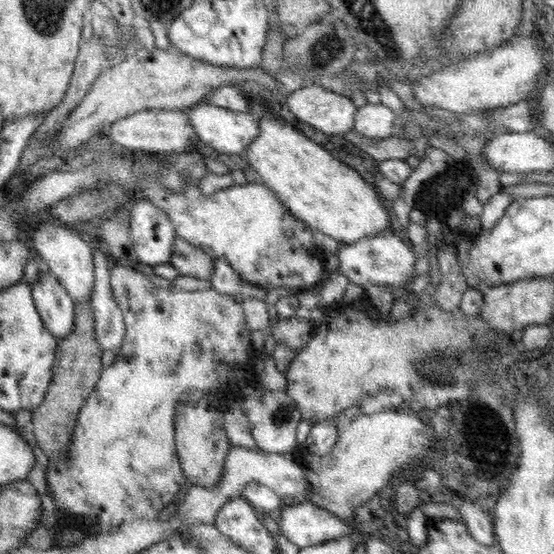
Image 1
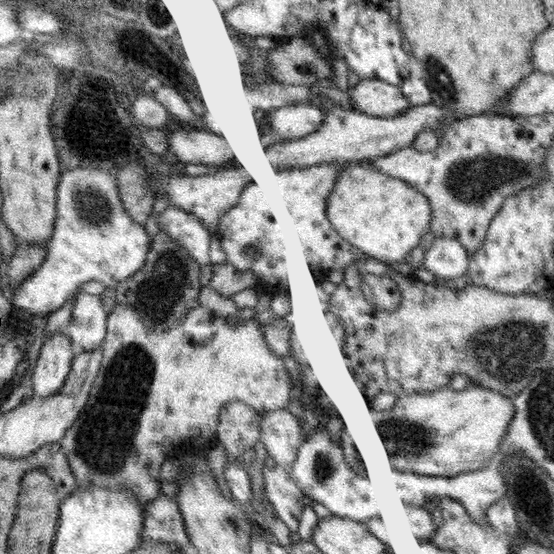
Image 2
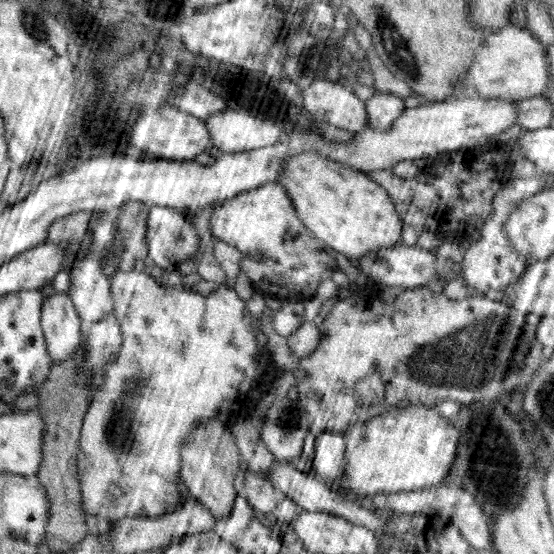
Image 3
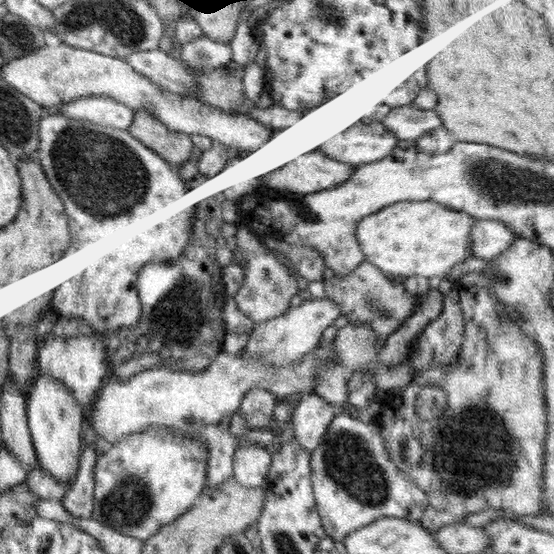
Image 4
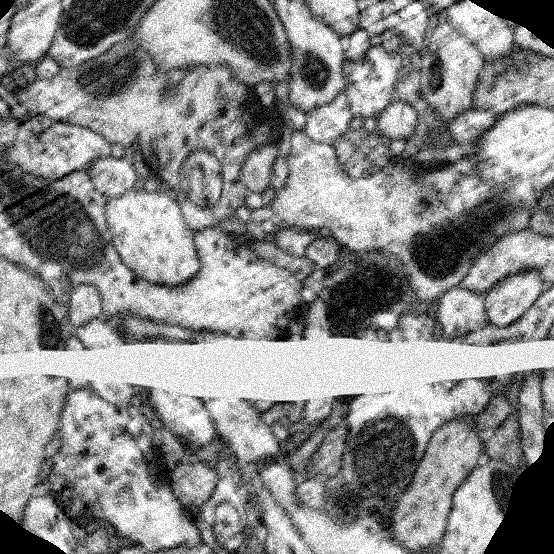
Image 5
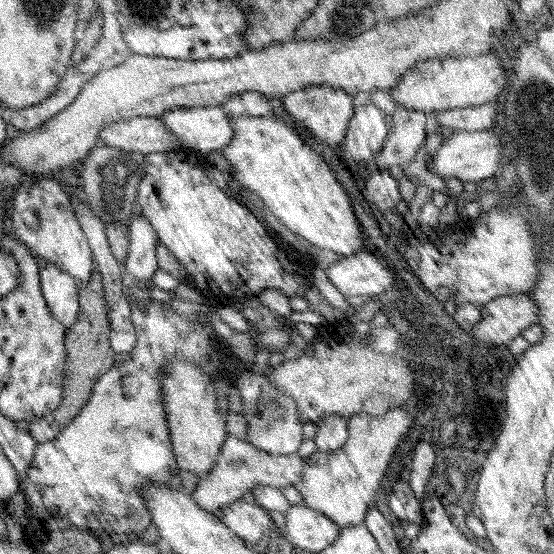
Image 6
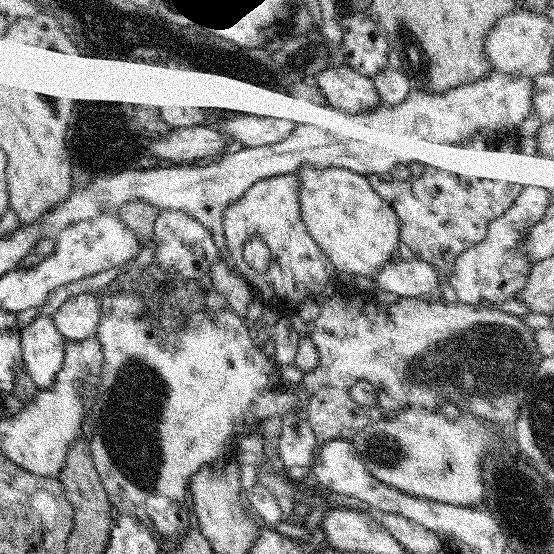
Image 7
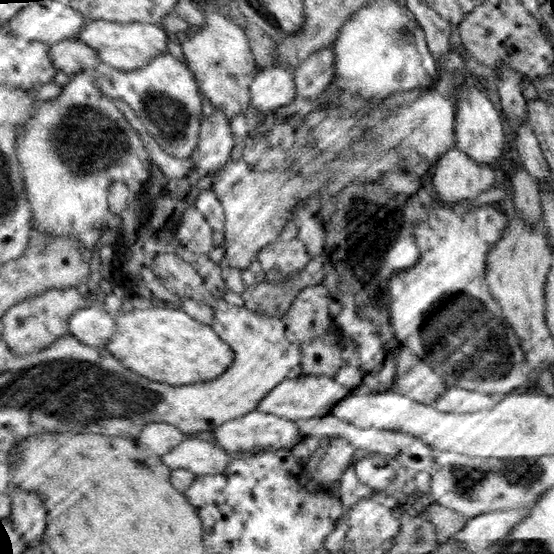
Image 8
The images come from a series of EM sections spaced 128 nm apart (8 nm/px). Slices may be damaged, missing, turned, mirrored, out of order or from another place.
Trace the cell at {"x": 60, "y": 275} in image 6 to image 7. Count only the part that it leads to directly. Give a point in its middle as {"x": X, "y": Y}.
{"x": 43, "y": 347}

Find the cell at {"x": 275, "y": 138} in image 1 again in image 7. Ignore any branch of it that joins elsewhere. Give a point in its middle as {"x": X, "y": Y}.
{"x": 359, "y": 231}

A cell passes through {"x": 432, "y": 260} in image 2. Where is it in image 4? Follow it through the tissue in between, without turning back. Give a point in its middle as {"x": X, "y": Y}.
{"x": 491, "y": 239}

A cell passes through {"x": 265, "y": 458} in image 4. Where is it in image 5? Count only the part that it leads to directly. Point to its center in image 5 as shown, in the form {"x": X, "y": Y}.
{"x": 396, "y": 122}

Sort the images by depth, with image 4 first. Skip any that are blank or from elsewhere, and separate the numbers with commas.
4, 8, 5, 2, 7, 3, 1, 6

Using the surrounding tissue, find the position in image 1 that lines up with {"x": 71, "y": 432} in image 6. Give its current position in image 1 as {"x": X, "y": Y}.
{"x": 73, "y": 432}

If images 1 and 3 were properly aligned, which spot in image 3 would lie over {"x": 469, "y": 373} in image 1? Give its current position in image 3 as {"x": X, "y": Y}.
{"x": 471, "y": 369}

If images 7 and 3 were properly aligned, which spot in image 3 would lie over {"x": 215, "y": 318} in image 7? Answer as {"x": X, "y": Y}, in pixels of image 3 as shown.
{"x": 215, "y": 304}

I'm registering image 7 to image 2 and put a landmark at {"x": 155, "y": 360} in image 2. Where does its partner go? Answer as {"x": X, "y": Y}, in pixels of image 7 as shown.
{"x": 169, "y": 374}

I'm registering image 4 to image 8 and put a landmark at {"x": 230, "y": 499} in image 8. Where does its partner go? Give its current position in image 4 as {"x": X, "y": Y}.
{"x": 369, "y": 59}

